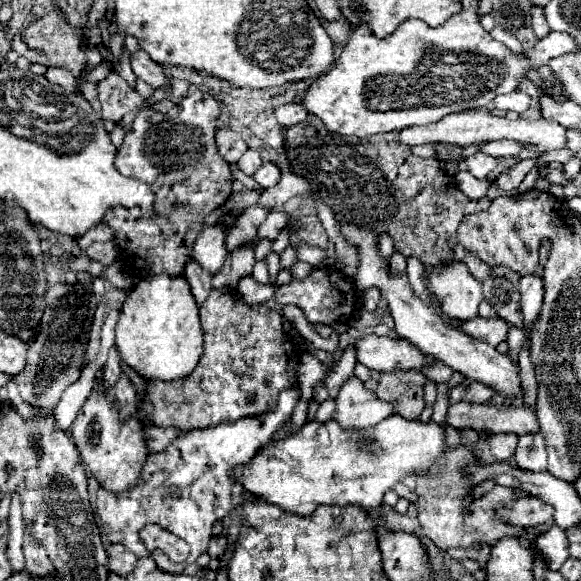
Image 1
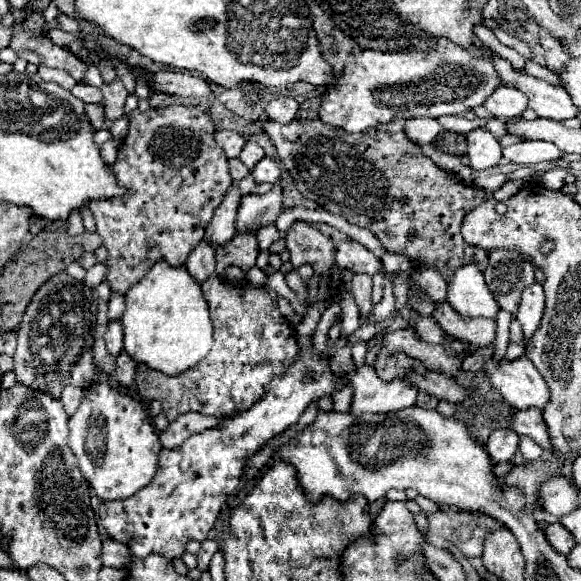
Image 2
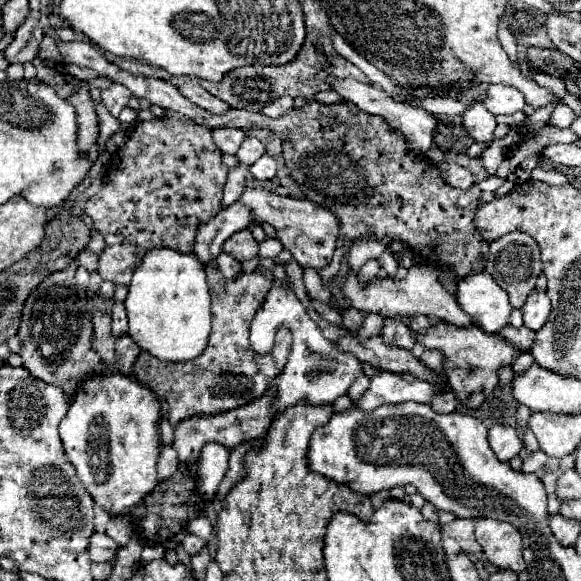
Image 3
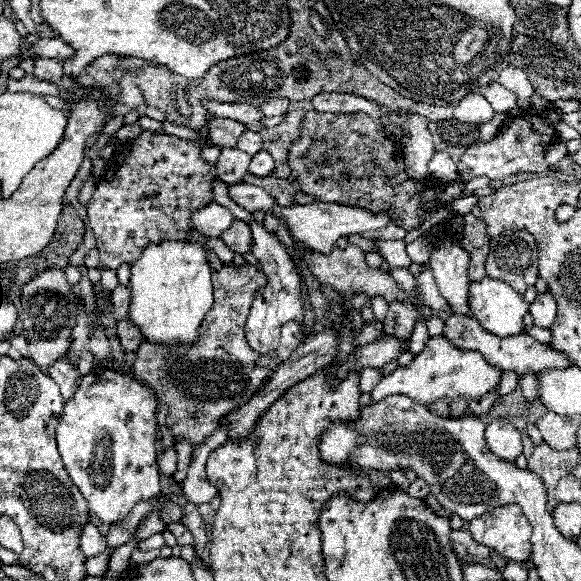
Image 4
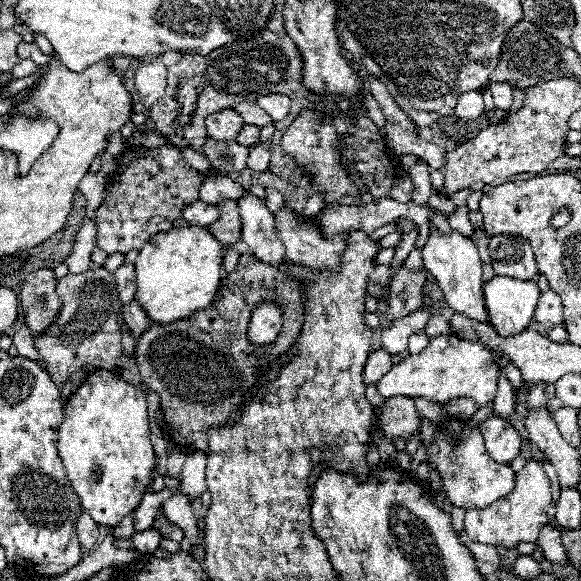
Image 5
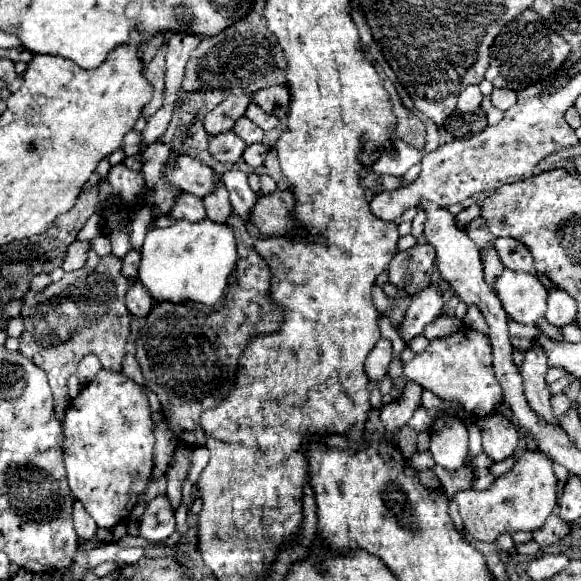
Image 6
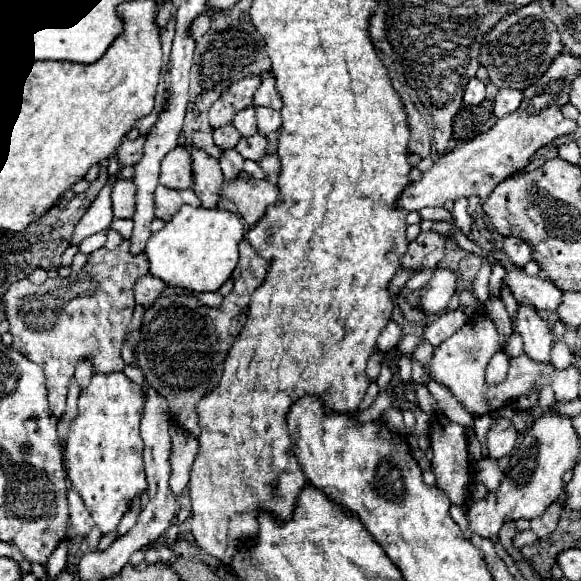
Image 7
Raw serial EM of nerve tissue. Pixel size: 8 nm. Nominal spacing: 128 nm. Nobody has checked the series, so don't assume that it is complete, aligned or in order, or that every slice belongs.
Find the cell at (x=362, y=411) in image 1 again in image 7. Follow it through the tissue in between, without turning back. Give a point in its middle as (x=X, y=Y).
(x=460, y=364)

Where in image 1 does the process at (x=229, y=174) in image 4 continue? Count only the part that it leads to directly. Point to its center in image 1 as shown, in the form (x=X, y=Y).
(x=209, y=251)

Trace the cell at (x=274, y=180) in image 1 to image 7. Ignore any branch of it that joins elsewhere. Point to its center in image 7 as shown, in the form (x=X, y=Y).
(x=254, y=148)

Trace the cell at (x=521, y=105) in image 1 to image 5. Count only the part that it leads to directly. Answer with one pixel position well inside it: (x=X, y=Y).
(x=503, y=98)

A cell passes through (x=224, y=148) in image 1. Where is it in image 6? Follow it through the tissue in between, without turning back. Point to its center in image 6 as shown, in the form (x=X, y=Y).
(x=222, y=120)

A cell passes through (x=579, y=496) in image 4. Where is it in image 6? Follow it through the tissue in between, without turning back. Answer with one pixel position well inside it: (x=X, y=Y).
(x=534, y=372)

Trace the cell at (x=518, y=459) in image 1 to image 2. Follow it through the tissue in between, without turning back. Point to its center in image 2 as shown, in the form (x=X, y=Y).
(x=528, y=448)

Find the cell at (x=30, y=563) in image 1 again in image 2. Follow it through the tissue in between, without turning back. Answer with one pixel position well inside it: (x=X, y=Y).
(x=44, y=575)

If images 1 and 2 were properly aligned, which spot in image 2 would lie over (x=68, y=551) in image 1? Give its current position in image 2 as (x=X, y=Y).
(x=68, y=551)

